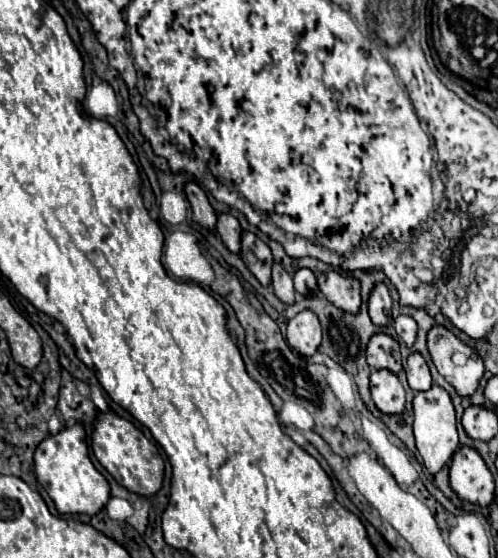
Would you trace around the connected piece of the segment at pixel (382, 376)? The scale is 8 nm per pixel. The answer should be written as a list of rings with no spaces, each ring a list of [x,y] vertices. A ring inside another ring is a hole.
[[[385,369],[371,373],[371,397],[375,407],[385,415],[399,415],[405,411],[403,385]]]

